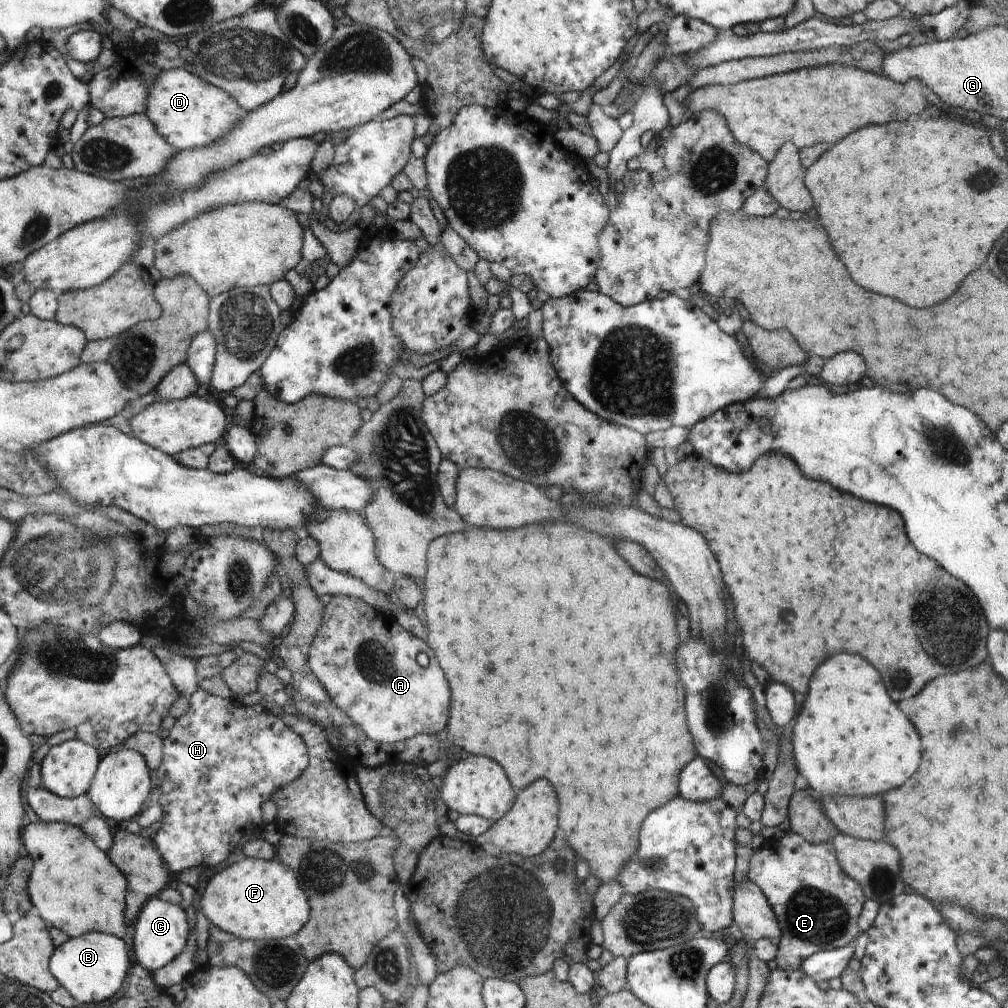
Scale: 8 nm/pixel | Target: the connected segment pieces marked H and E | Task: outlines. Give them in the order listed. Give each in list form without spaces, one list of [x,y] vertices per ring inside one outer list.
[[[200,688],[198,692],[195,692],[189,702],[190,709],[188,712],[176,720],[175,726],[170,730],[169,736],[164,739],[164,760],[158,770],[160,788],[156,798],[161,801],[164,807],[164,815],[163,826],[157,832],[154,841],[174,875],[192,867],[220,866],[222,862],[226,862],[226,860],[230,858],[232,852],[240,849],[240,840],[242,840],[242,838],[248,838],[249,840],[259,838],[265,831],[262,821],[262,804],[270,800],[270,798],[272,798],[271,793],[276,792],[278,788],[288,786],[288,784],[298,779],[299,776],[307,770],[308,763],[310,762],[310,754],[307,752],[307,743],[299,733],[288,727],[280,717],[277,717],[260,704],[254,704],[254,706],[244,705],[238,698],[232,699],[215,696],[204,690],[204,688]]]
[[[792,830],[779,840],[766,839],[752,853],[748,876],[764,892],[780,925],[776,956],[780,969],[797,968],[815,952],[848,946],[862,933],[859,916],[867,898],[839,864],[832,842],[812,844]]]

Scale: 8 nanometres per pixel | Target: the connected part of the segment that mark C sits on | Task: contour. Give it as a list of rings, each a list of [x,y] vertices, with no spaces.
[[[152,898],[141,915],[137,919],[135,926],[135,952],[142,966],[145,966],[152,973],[167,967],[168,964],[178,959],[184,950],[187,950],[191,940],[190,924],[188,924],[188,914],[181,904],[172,904],[162,898]]]

